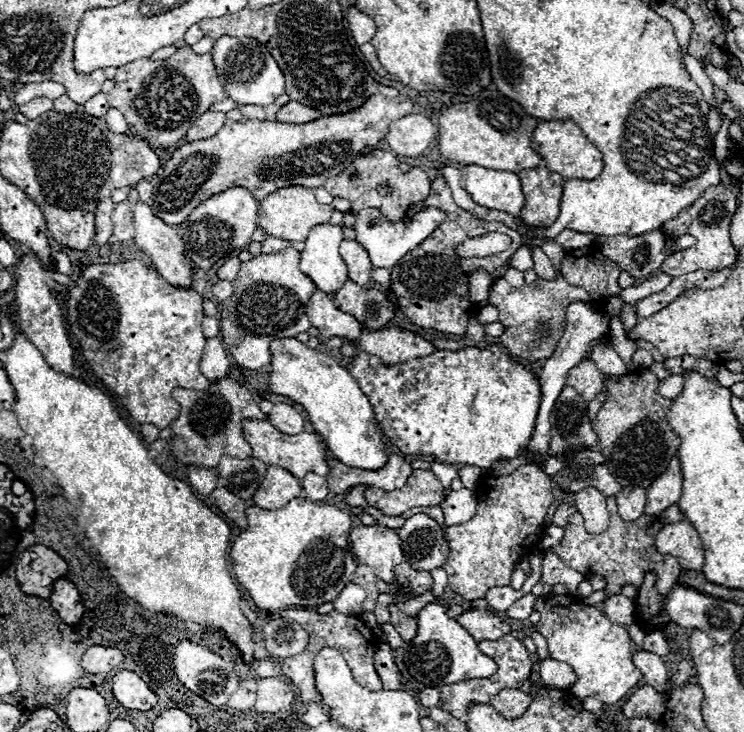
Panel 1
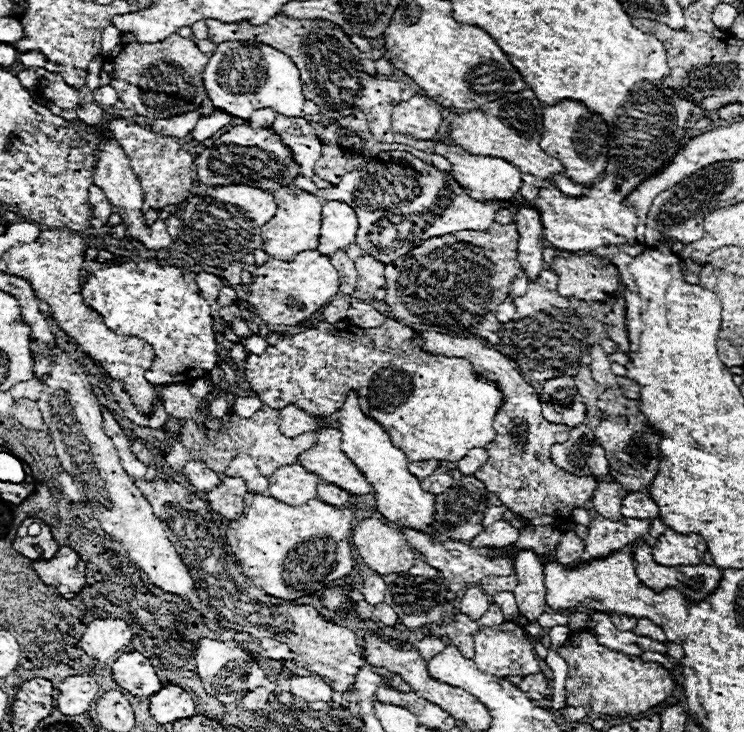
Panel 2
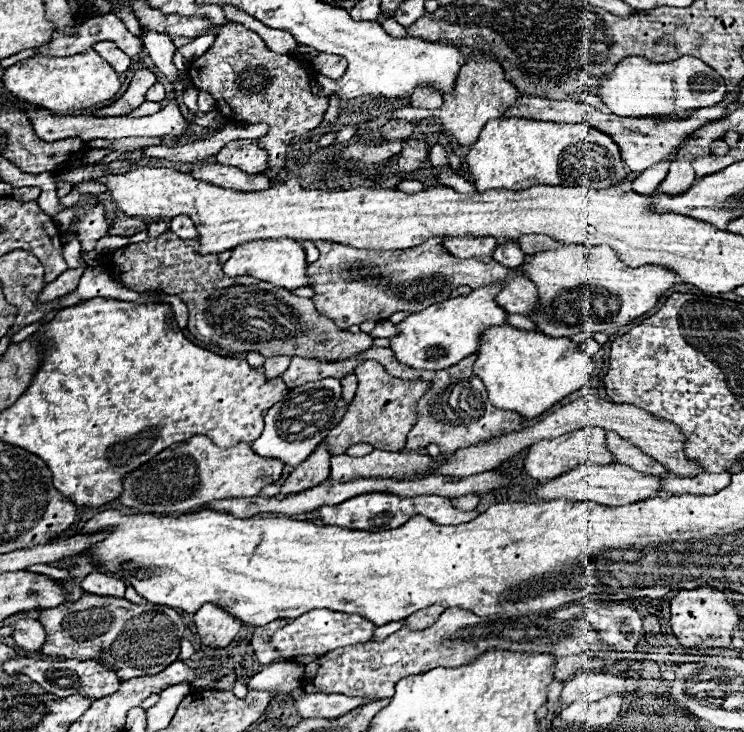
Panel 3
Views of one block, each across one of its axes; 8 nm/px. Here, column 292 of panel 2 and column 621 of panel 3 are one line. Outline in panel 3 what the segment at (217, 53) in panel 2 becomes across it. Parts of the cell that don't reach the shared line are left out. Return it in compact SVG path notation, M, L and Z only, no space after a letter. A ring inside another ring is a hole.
M634 56L618 64L608 78L602 78L600 88L596 88L594 92L616 116L644 118L668 116L678 110L698 110L716 106L718 102L726 100L728 88L724 78L716 70L702 64L702 60L694 56L682 56L670 64L650 64L648 60Z

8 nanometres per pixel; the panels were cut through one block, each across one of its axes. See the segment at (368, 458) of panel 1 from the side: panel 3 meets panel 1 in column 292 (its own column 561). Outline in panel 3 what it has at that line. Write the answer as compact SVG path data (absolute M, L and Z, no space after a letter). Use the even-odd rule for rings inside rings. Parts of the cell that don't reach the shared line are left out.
M494 326L482 334L482 346L474 364L474 374L484 382L490 402L502 410L520 412L520 416L532 420L558 404L562 398L584 388L594 372L592 357L584 354L570 338L550 338L540 332L524 332L512 326Z

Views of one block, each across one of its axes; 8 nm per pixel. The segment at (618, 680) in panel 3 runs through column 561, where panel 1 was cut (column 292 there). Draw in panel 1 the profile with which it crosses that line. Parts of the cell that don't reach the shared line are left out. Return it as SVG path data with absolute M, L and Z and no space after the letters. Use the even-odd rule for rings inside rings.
M278 678L258 680L256 704L254 704L258 712L278 712L282 708L288 708L292 702L294 694L288 690L286 682L280 682Z

